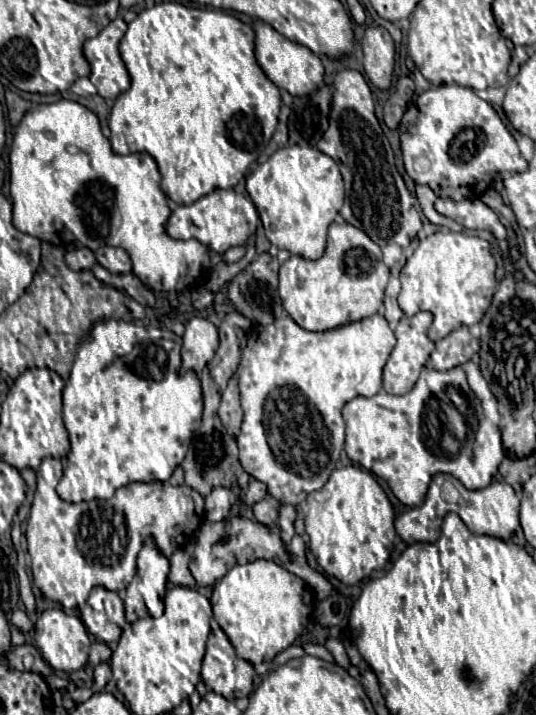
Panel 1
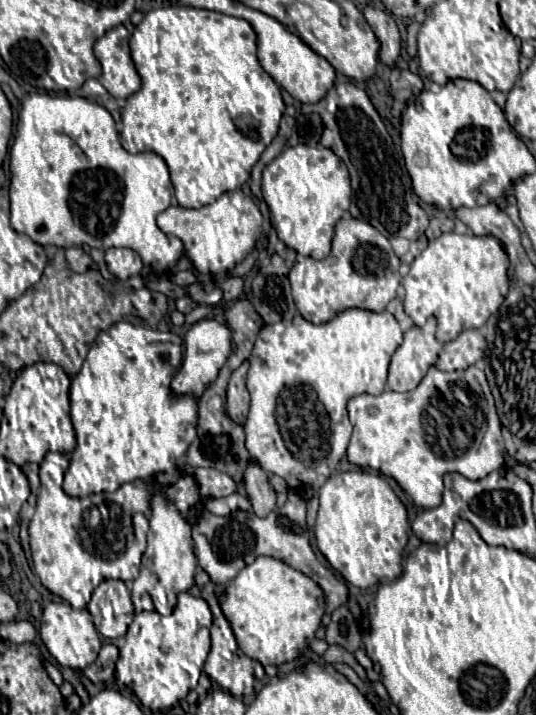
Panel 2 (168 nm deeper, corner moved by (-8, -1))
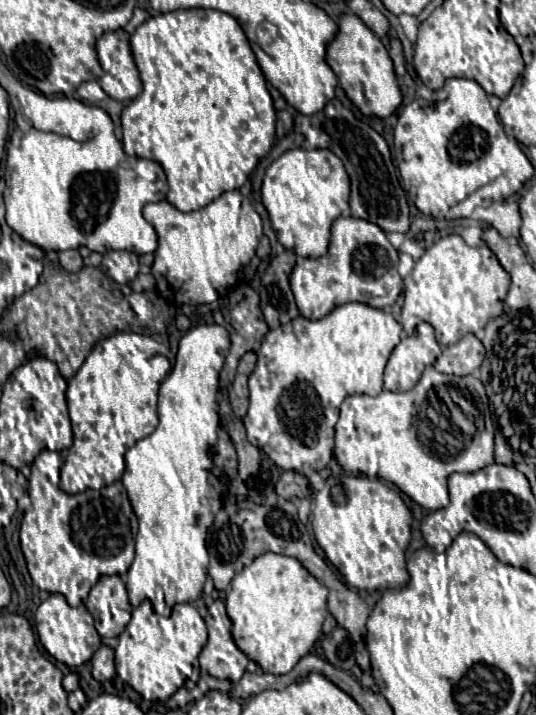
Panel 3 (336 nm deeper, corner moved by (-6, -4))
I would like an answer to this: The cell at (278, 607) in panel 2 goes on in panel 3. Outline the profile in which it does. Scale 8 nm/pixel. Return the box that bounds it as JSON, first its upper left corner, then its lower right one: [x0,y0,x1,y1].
[225,553,329,675]

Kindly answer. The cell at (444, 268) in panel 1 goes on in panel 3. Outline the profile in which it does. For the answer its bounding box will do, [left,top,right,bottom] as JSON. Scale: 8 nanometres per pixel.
[401,235,511,345]

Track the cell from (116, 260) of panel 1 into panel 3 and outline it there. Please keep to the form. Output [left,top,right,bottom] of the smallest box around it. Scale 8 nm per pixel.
[101,251,139,283]

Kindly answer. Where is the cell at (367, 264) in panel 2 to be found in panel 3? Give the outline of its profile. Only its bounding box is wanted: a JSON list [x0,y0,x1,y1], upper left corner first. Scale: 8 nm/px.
[289,217,403,319]

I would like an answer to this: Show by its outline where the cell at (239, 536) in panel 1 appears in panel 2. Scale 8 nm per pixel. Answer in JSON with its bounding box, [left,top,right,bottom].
[193,492,349,612]

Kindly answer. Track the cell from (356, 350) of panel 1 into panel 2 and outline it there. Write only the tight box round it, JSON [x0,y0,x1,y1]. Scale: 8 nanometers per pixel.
[245,308,403,498]

